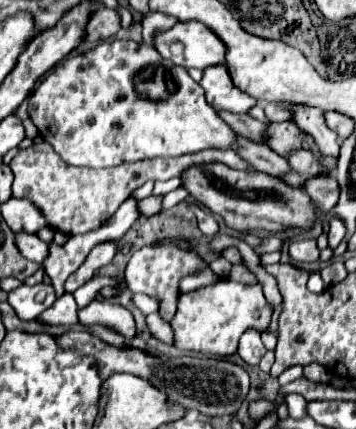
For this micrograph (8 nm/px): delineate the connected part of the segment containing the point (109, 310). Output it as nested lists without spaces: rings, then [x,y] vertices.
[[[93,300],[89,306],[79,310],[79,322],[83,326],[99,324],[111,328],[111,332],[119,332],[125,336],[125,340],[133,340],[135,332],[131,332],[131,314],[129,310],[123,310],[123,306],[113,306],[111,302],[99,302]]]

